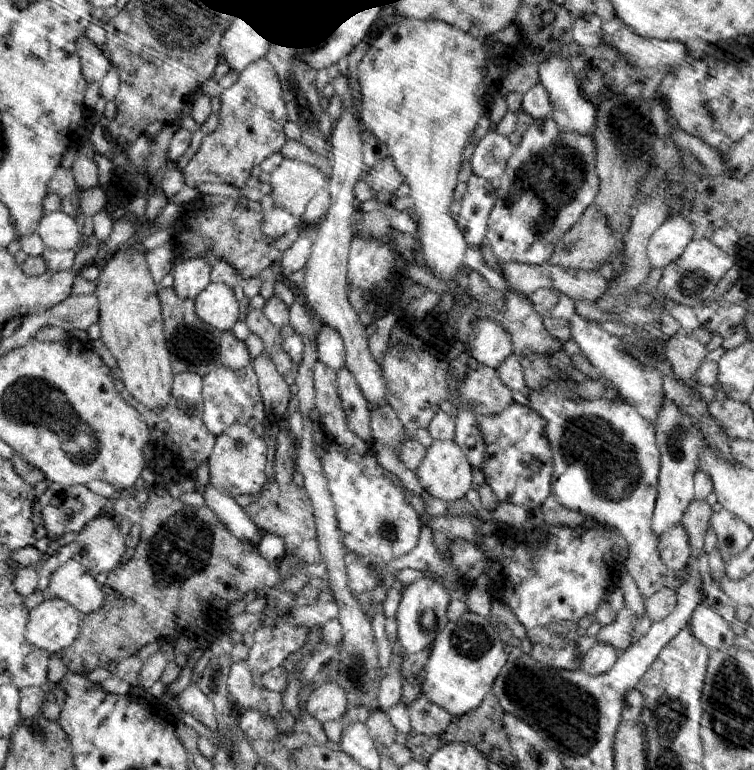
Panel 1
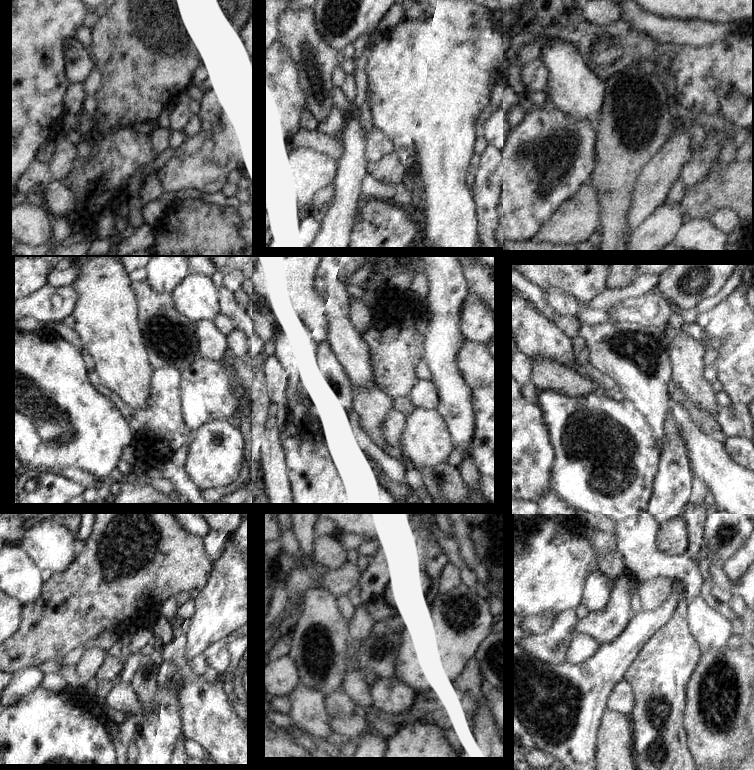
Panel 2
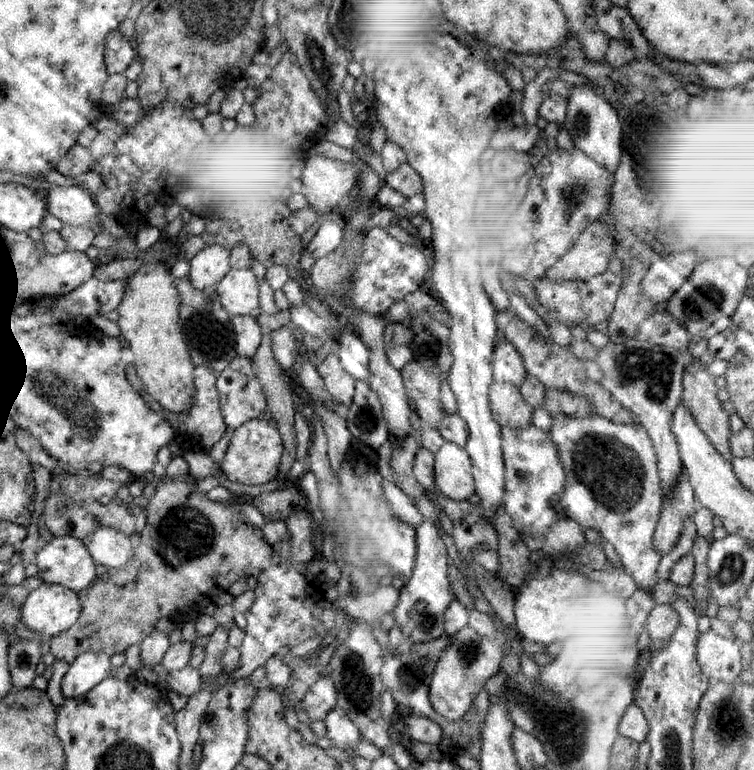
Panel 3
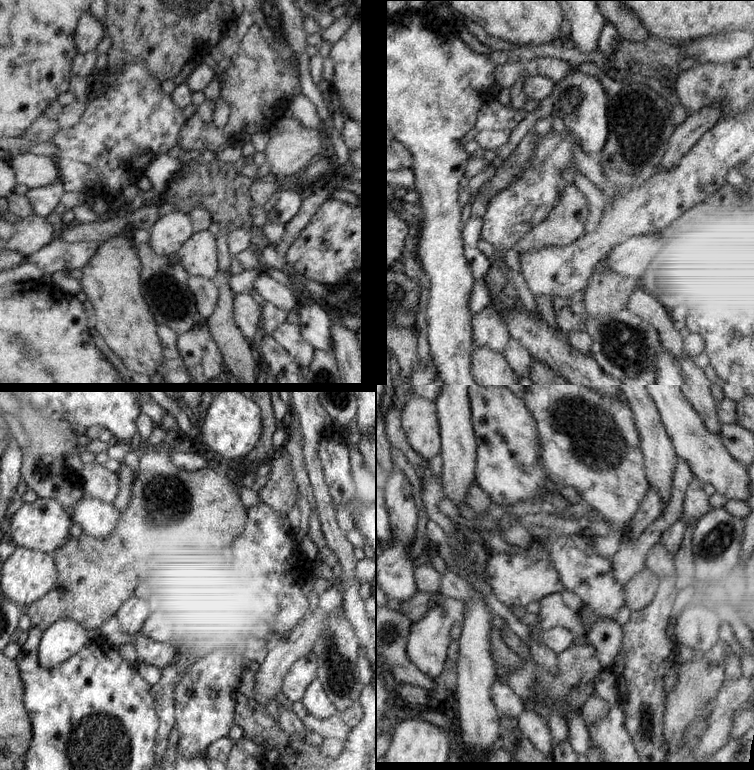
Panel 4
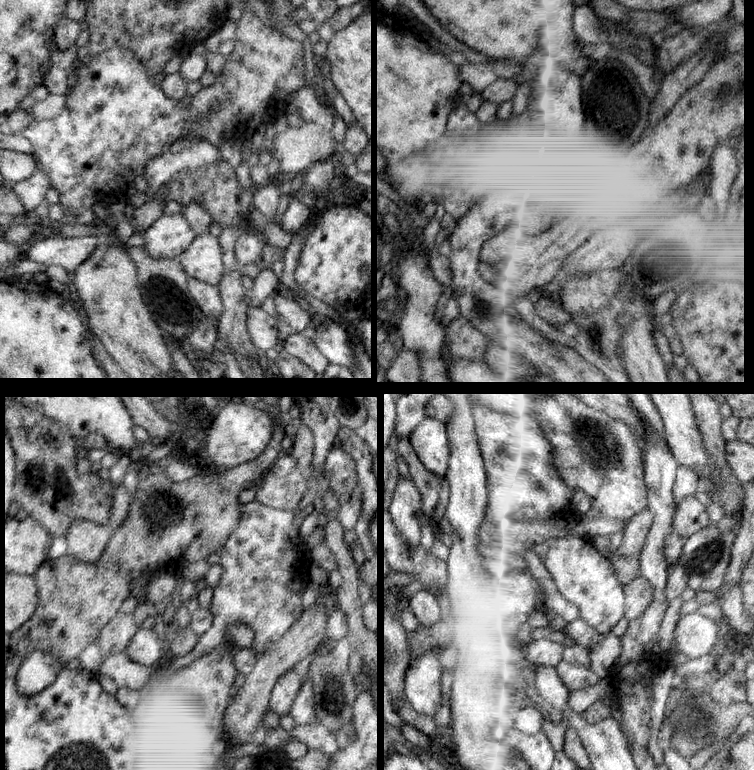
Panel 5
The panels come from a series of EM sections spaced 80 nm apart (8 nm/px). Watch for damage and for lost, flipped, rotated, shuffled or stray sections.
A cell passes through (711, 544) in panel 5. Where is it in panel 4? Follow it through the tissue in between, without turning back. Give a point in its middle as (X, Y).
(718, 538)

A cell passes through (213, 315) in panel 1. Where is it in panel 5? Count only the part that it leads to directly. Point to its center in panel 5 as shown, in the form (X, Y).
(203, 263)

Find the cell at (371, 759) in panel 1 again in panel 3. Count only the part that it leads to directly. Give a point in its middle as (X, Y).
(340, 728)

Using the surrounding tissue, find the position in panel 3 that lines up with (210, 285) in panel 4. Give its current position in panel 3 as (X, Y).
(254, 320)

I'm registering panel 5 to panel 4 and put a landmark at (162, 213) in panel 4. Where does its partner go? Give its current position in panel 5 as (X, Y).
(157, 215)

